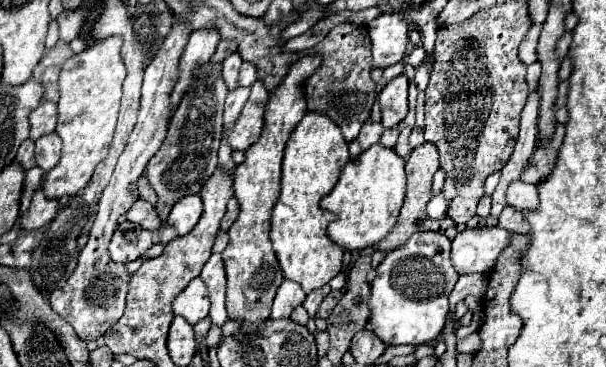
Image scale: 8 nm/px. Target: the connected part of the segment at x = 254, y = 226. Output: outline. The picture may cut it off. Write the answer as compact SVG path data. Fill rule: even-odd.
M311 54L295 60L291 70L281 80L281 84L269 92L267 108L265 108L265 124L259 140L247 148L245 162L241 162L235 170L235 198L239 200L239 216L235 224L229 228L229 244L223 250L223 262L227 270L227 312L229 318L239 318L241 326L247 330L257 330L263 320L269 318L269 310L275 298L277 288L283 282L283 272L277 264L275 252L269 240L269 218L271 210L279 196L279 178L281 178L281 160L285 142L291 130L299 124L299 120L307 112L305 100L305 82L315 74L321 66L321 56Z

